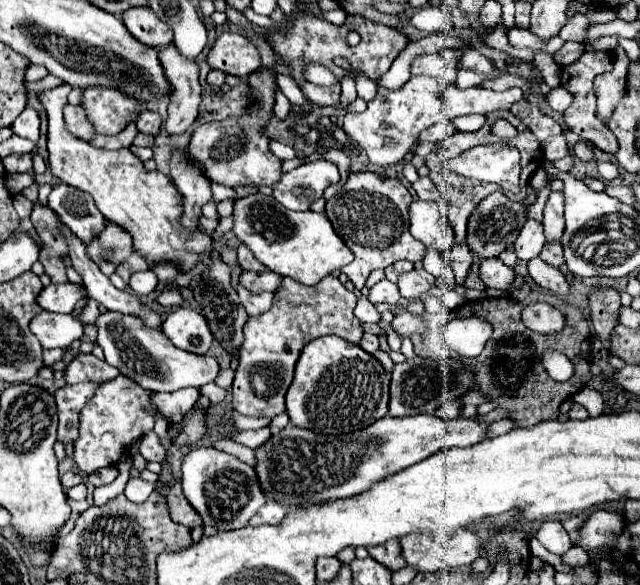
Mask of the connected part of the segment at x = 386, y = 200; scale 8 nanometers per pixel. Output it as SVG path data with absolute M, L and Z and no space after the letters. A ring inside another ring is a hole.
M371 171L349 173L347 185L339 191L339 195L327 201L325 215L333 223L337 235L355 255L353 263L345 265L341 271L355 283L357 289L365 287L365 281L373 269L385 269L399 259L417 263L425 257L423 243L415 241L409 233L411 201L411 193L399 183L399 179L381 177Z

